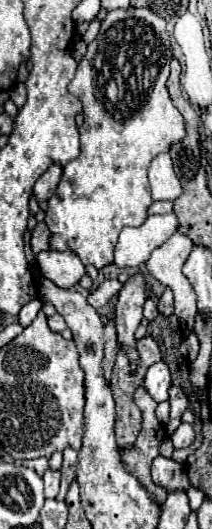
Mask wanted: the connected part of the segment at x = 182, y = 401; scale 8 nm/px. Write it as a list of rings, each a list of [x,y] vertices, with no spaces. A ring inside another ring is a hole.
[[[172,386],[172,388],[170,388],[170,398],[168,398],[168,402],[170,402],[170,420],[166,425],[166,432],[171,436],[182,423],[182,414],[184,414],[184,410],[186,410],[190,404],[188,404],[188,398],[186,398],[186,394],[182,392],[180,386]]]

